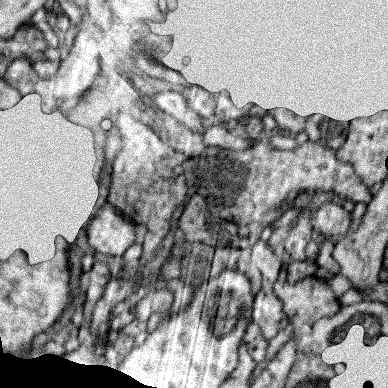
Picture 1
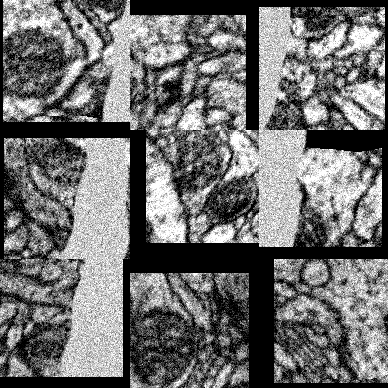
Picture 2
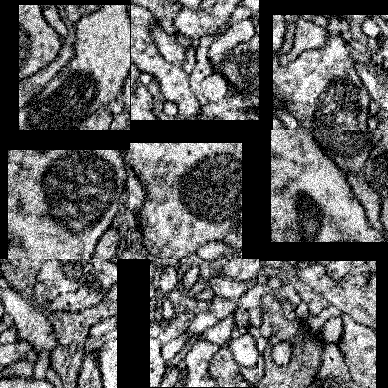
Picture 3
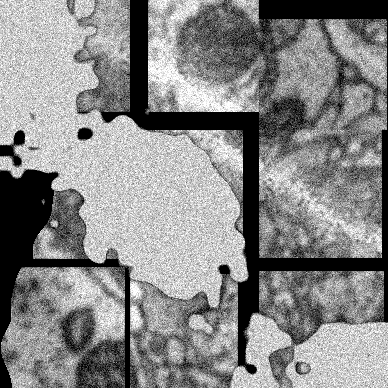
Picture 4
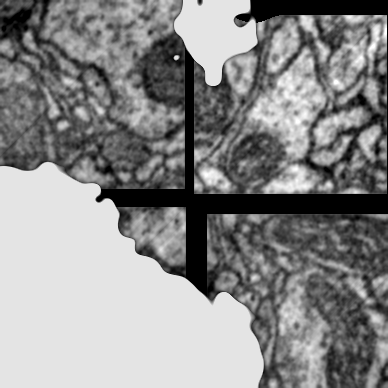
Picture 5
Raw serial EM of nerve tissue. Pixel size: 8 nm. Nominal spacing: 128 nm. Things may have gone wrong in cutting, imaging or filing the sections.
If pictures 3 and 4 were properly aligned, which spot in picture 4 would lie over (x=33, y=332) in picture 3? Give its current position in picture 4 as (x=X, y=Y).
(x=192, y=378)

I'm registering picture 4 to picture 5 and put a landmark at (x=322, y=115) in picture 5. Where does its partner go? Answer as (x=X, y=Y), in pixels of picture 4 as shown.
(x=329, y=91)

